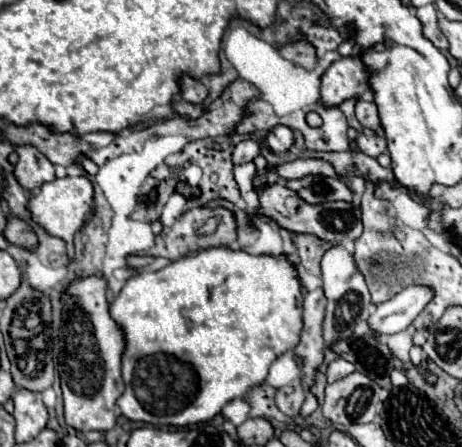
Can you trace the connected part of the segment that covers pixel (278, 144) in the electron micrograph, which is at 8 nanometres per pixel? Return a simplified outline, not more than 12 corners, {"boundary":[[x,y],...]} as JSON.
{"boundary":[[273,127],[267,133],[267,147],[285,153],[293,145],[289,127]]}

